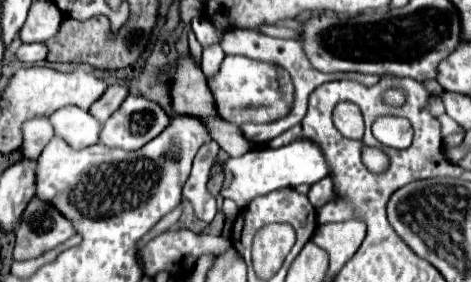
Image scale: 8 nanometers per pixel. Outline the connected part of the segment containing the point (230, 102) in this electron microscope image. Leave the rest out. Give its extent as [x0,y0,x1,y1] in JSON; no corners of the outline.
[208,56,292,124]

